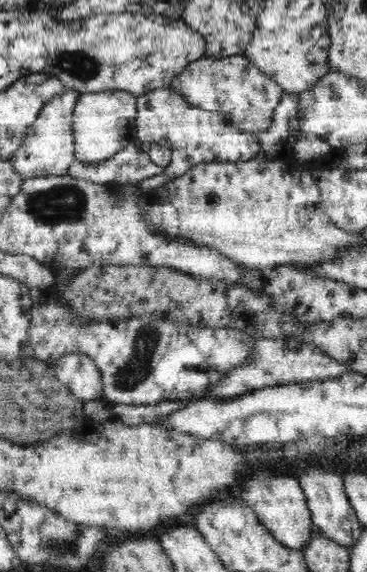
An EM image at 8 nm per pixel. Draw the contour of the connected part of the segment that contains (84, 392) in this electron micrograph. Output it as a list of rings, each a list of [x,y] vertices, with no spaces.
[[[67,353],[67,355],[61,355],[52,367],[57,379],[66,385],[78,400],[83,402],[91,401],[91,399],[99,400],[103,393],[103,376],[97,364],[89,356],[84,353]]]

